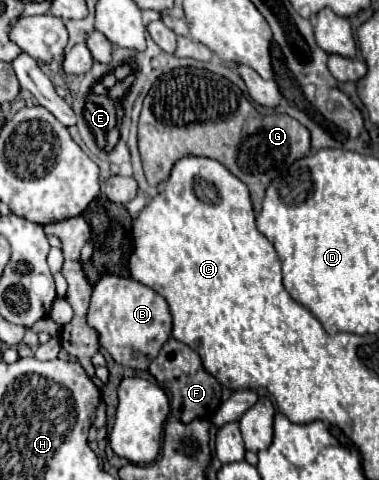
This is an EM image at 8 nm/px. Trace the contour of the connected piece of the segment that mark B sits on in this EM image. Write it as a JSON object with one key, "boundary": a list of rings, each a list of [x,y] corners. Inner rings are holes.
{"boundary":[[[104,275],[92,291],[88,307],[88,325],[98,333],[98,343],[110,353],[110,357],[132,369],[148,369],[156,359],[164,341],[172,331],[172,315],[162,295],[150,287],[118,275]]]}

